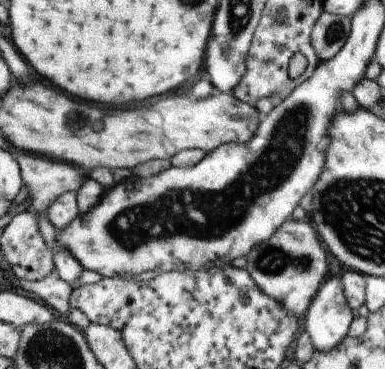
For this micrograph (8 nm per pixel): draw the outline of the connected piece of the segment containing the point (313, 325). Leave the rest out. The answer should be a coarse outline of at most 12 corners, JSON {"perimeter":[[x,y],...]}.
{"perimeter":[[341,277],[327,279],[303,315],[315,351],[347,335],[351,307]]}

